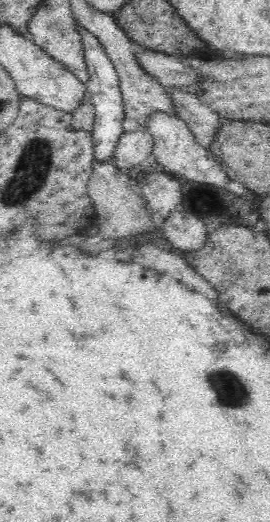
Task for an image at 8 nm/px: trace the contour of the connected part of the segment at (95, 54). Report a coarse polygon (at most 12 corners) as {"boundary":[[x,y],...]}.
{"boundary":[[78,24],[94,105],[94,161],[114,158],[125,109],[118,73]]}

